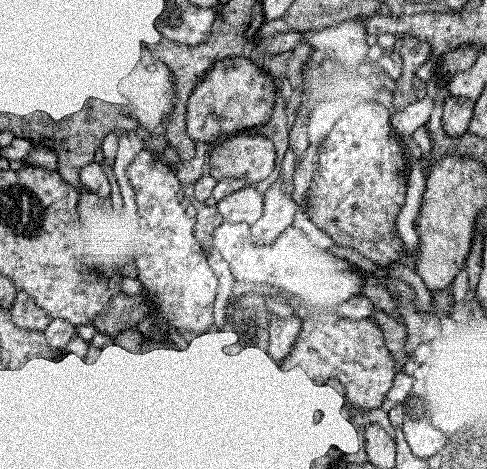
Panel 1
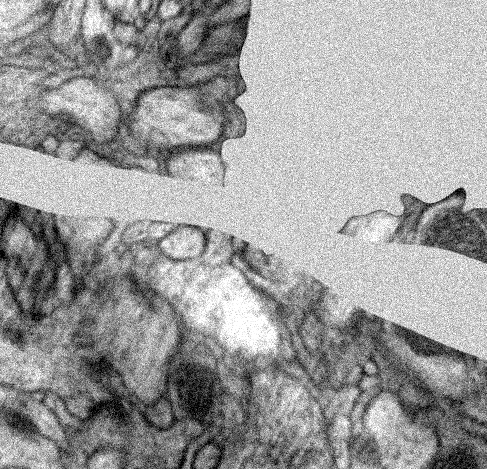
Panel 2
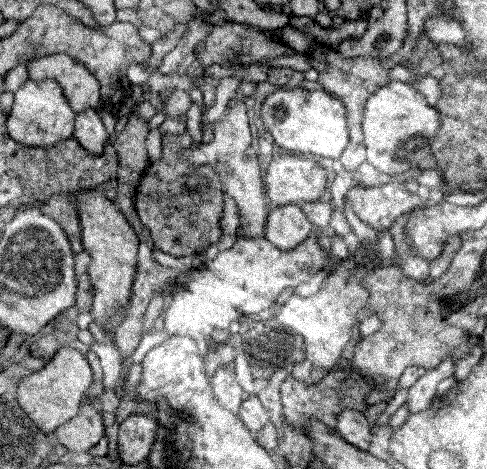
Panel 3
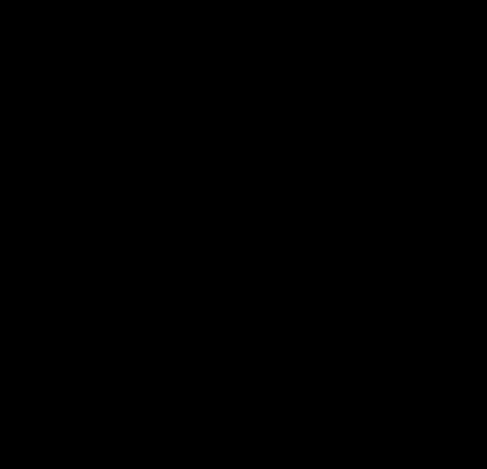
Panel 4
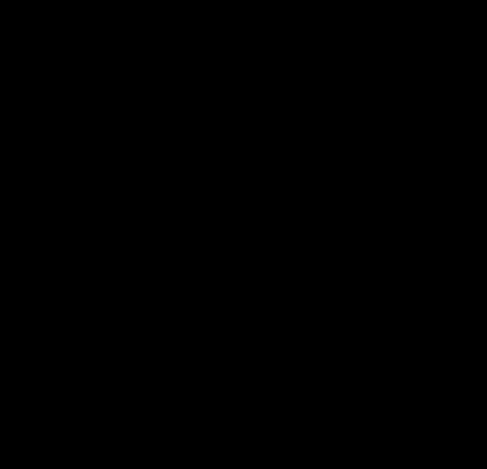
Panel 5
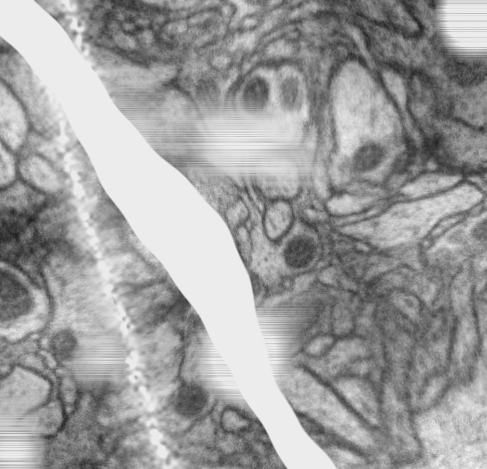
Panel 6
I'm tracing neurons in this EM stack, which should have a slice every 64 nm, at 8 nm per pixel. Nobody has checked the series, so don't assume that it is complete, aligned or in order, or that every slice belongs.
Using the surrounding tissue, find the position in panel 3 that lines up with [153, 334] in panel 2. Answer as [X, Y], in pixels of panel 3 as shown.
[308, 315]

